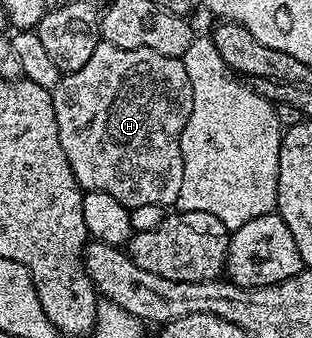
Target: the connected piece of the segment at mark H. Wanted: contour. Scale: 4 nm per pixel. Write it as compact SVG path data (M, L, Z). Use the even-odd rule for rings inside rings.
M104 41L98 42L95 53L91 53L87 65L78 71L70 71L56 87L52 88L53 108L55 109L55 125L59 129L59 145L63 145L63 153L67 157L67 165L71 165L71 173L75 173L75 181L82 192L98 191L115 197L119 205L127 208L139 205L159 205L169 209L176 204L179 189L183 189L183 153L181 152L181 134L187 125L187 117L191 117L193 94L191 93L191 77L187 77L184 58L176 55L155 53L151 49L119 49Z

